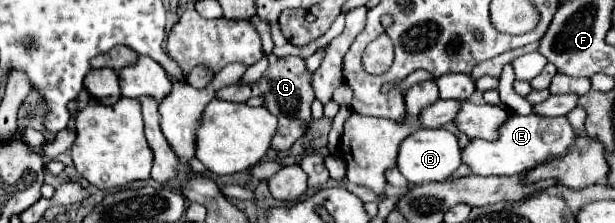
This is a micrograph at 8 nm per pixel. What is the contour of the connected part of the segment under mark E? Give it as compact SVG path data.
M512 114L500 128L496 140L480 140L474 138L462 148L462 164L470 168L476 176L512 176L522 170L532 170L538 164L560 156L568 150L568 146L574 142L576 132L568 124L564 116L560 118L548 118L538 114L528 116L516 116Z

